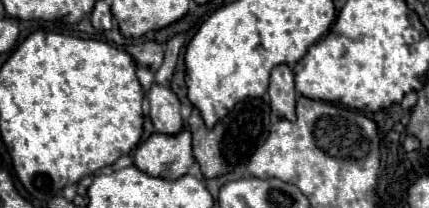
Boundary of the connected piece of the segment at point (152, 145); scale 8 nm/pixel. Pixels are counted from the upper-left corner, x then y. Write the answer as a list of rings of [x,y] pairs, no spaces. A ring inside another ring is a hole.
[[[187,127],[175,135],[151,133],[135,151],[135,167],[153,177],[183,177],[193,163],[193,143]]]

